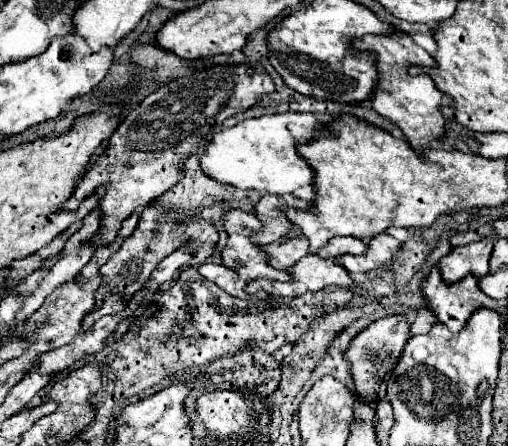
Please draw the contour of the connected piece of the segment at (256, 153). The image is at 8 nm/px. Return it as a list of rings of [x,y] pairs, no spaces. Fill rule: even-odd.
[[[275,113],[257,119],[245,119],[231,129],[219,131],[207,145],[201,157],[203,171],[221,181],[241,189],[257,189],[273,195],[293,193],[295,189],[313,181],[313,169],[307,159],[297,151],[297,145],[305,145],[313,139],[315,131],[329,131],[325,123],[315,119],[313,113]]]

